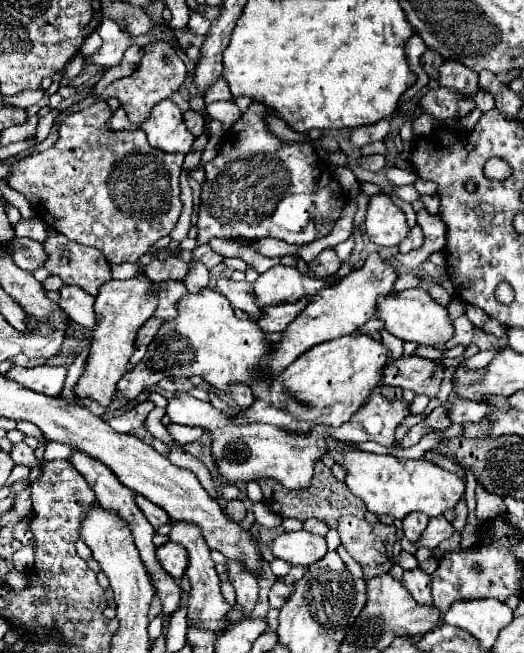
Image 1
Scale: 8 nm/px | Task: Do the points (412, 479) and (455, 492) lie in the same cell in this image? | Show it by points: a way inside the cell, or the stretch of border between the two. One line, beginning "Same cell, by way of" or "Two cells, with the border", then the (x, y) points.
Same cell, by way of (434, 478)

